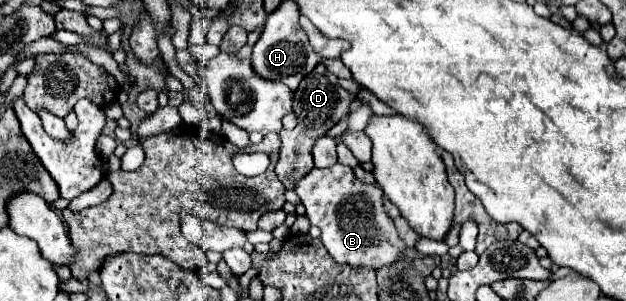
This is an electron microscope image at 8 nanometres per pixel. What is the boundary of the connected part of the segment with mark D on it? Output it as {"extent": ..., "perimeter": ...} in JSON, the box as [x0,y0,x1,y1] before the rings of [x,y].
{"extent":[276,63,354,189],"perimeter":[[[318,63],[318,67],[302,79],[302,83],[294,93],[294,103],[292,103],[292,111],[296,115],[298,125],[292,131],[286,129],[280,131],[282,147],[280,147],[280,159],[276,163],[276,175],[286,189],[294,189],[294,183],[314,169],[312,147],[316,139],[326,135],[338,121],[348,119],[348,115],[352,113],[352,103],[354,103],[354,95],[344,91],[338,85],[338,77],[326,71],[322,63]]]}

